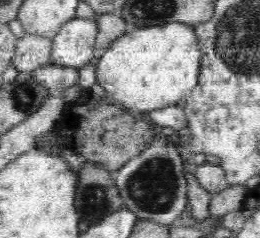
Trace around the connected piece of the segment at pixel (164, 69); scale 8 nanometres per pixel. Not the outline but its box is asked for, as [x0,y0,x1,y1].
[95,22,201,116]

